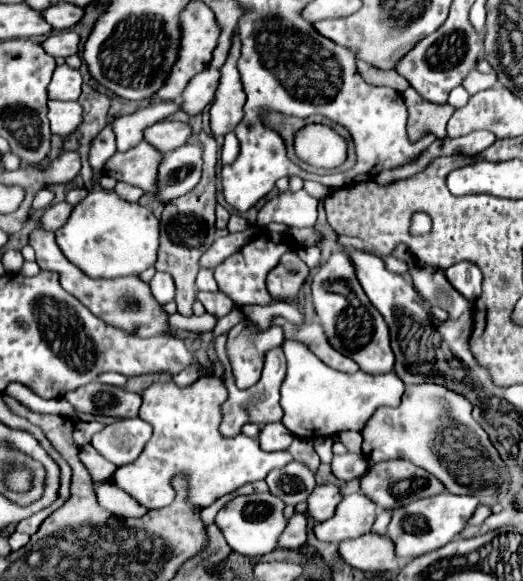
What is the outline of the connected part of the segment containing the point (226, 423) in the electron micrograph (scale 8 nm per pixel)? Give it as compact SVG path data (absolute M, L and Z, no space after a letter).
M219 336L215 338L215 354L217 354L217 360L221 362L223 366L223 372L225 372L225 386L229 390L229 396L227 400L221 404L221 414L223 414L223 420L221 420L221 426L219 426L219 432L223 436L237 436L241 432L241 426L247 424L247 422L257 422L261 426L269 424L269 422L281 422L283 418L283 408L279 404L279 388L285 380L285 354L281 348L275 348L275 350L269 350L267 356L265 356L265 366L263 366L263 374L261 374L261 380L247 388L247 390L237 390L235 386L235 380L231 376L231 368L229 368L229 360L227 360L227 354L225 354L225 336Z

